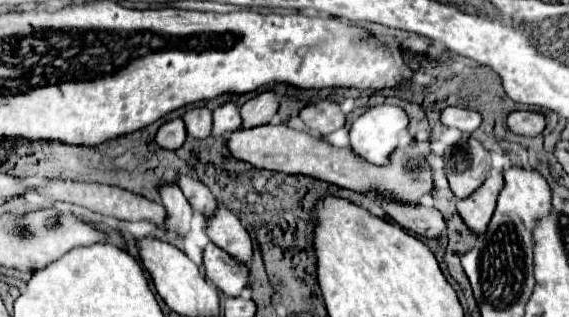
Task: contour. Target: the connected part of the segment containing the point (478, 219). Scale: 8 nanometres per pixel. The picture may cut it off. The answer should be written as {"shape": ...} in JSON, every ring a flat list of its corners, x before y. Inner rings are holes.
{"shape":[[492,170,488,180,470,198,460,200,456,204,456,210,462,218,462,222,476,236,482,236,486,232,488,222,494,214,494,206,496,206,500,188,502,188,502,174,500,174,500,170]]}

